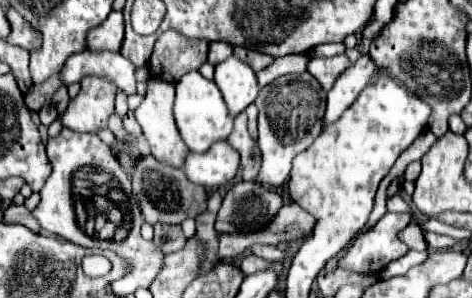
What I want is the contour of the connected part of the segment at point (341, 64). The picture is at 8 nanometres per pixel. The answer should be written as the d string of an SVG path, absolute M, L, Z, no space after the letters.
M332 56L332 58L310 58L308 62L308 72L322 84L322 88L326 88L326 92L332 88L334 80L350 66L352 62L344 56Z

